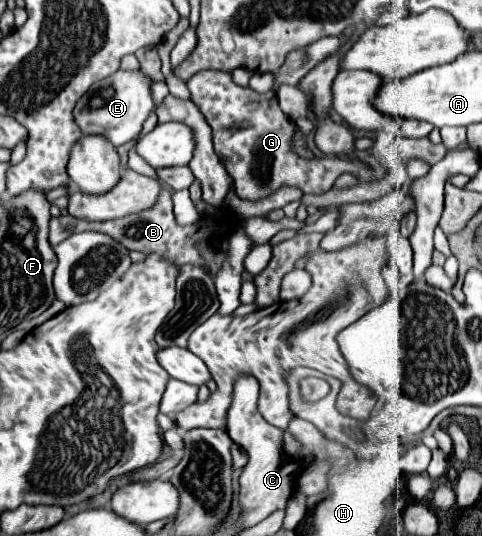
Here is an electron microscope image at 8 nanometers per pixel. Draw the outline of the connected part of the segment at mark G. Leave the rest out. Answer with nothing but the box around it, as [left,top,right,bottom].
[187,71,375,201]

